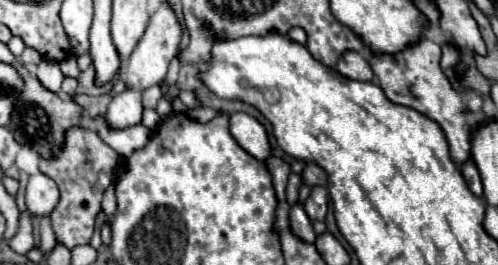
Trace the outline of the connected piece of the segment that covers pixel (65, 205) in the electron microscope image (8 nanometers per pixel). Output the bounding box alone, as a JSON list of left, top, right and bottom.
[41,126,119,248]

